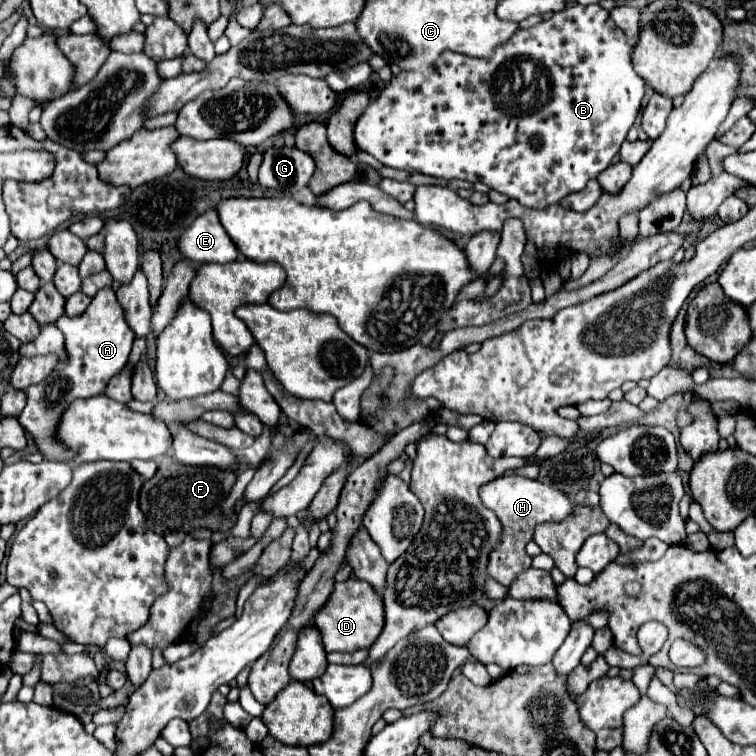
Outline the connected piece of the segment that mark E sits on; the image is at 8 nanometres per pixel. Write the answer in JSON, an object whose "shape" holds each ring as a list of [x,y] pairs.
{"shape":[[[206,210],[200,214],[178,238],[178,250],[182,256],[194,264],[208,262],[234,262],[238,258],[238,248],[226,234],[218,220],[216,210]]]}

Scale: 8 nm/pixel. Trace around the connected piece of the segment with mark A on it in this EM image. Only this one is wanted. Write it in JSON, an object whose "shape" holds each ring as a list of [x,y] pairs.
{"shape":[[[104,288],[98,292],[88,310],[78,316],[62,316],[56,324],[66,338],[66,366],[64,370],[54,370],[40,384],[34,384],[26,390],[28,404],[20,414],[20,424],[34,438],[40,454],[48,460],[56,462],[74,462],[76,454],[66,448],[58,438],[58,424],[66,408],[82,396],[96,396],[106,390],[106,384],[112,376],[116,376],[128,362],[128,354],[134,342],[134,332],[122,318],[122,308],[116,300],[112,288]]]}

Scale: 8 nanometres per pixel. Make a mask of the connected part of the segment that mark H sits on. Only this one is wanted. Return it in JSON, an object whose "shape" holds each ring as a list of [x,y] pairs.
{"shape":[[[506,474],[492,480],[480,490],[480,498],[486,508],[496,512],[496,516],[504,526],[502,544],[498,544],[498,548],[490,554],[490,566],[488,566],[490,576],[504,586],[510,586],[518,578],[518,574],[530,568],[532,558],[526,554],[526,544],[532,540],[534,528],[542,522],[562,522],[574,510],[570,498],[564,492],[518,474]]]}

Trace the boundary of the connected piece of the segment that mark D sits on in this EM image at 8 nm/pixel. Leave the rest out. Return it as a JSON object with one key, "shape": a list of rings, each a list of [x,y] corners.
{"shape":[[[358,578],[336,582],[328,602],[314,616],[314,626],[322,634],[326,652],[354,652],[360,648],[370,648],[370,644],[374,644],[384,626],[382,596],[370,590],[370,586]]]}

